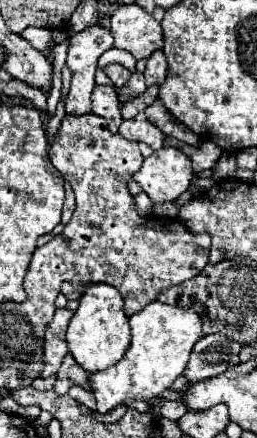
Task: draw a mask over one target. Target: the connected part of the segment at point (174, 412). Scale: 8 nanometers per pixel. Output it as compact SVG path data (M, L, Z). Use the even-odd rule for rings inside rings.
M166 401L160 407L160 415L166 417L166 419L170 419L170 421L178 421L186 411L188 409L182 407L182 401Z

